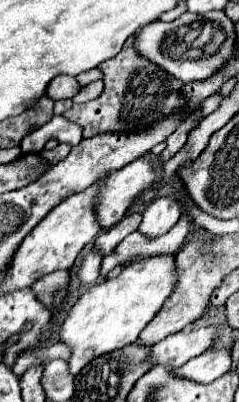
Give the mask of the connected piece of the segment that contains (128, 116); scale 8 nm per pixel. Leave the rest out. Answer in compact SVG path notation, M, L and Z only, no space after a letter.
M116 54L114 58L102 62L98 68L104 74L104 92L96 100L74 104L64 112L68 120L82 126L84 138L92 138L102 132L132 132L146 128L184 104L184 100L180 98L182 82L178 78L172 78L160 66L138 58L136 54L126 58L120 58L120 54Z

